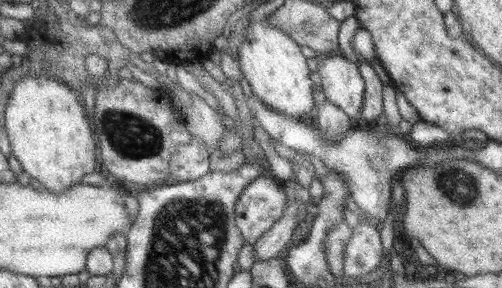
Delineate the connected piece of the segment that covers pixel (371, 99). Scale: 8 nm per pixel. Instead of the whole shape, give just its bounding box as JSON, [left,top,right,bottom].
[357,60,384,120]

